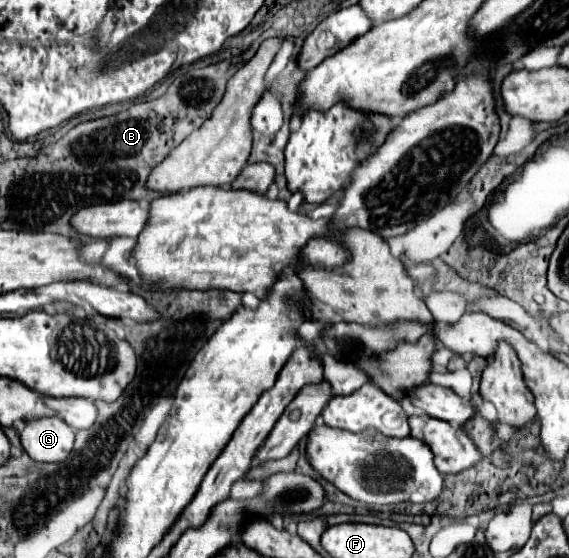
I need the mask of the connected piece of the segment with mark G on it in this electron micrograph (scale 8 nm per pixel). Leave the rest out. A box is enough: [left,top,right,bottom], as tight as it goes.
[20,417,76,463]

